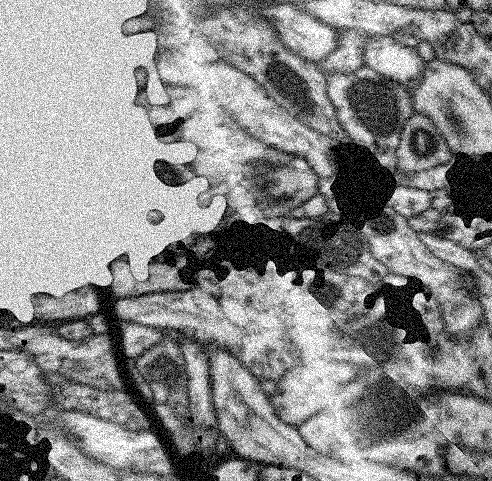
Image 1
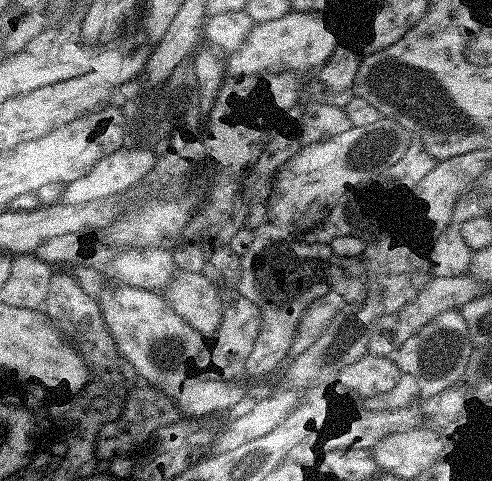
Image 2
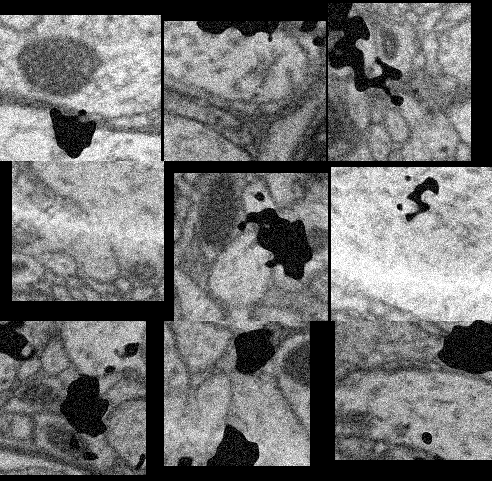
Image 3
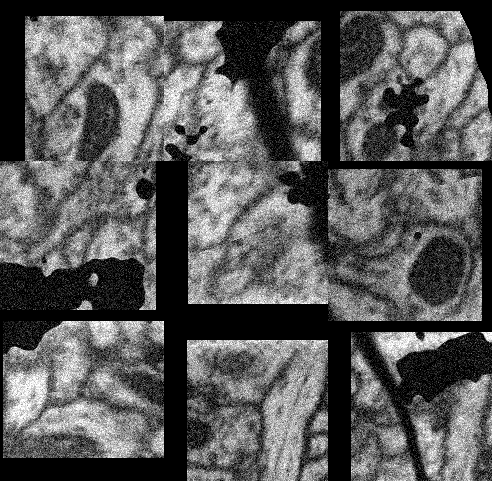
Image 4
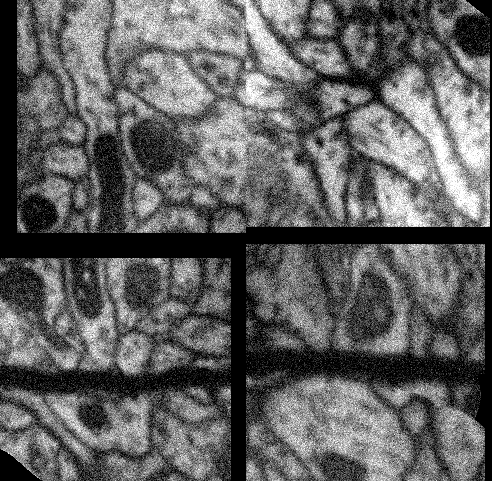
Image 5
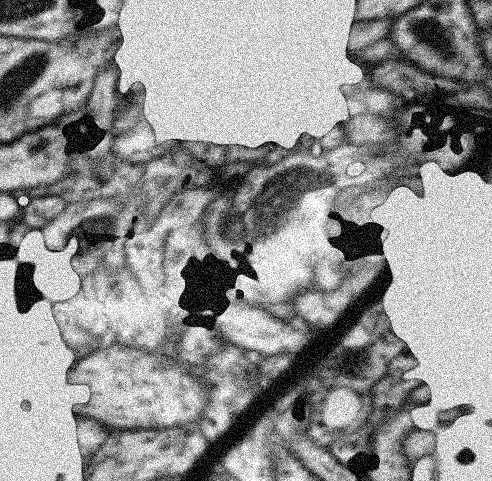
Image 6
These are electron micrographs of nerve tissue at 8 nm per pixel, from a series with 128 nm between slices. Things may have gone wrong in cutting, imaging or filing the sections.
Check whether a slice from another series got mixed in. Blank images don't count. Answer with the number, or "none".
3

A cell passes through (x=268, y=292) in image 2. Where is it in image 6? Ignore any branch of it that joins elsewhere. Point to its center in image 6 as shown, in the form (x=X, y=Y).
(x=321, y=310)

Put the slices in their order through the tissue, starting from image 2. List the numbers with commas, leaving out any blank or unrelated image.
2, 1, 5, 6, 4

